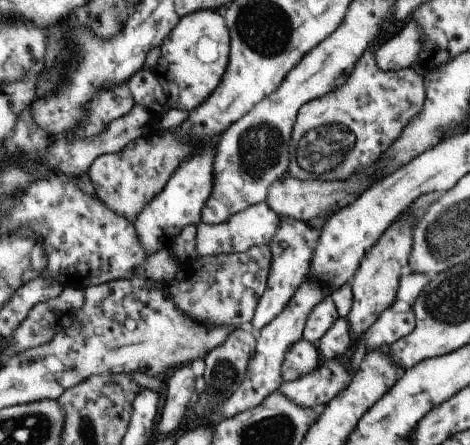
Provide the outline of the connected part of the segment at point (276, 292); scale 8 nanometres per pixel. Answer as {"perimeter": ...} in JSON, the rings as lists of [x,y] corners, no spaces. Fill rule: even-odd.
{"perimeter":[[[279,216],[278,226],[273,237],[268,240],[271,259],[265,280],[264,292],[255,306],[253,317],[247,327],[256,334],[268,321],[271,321],[288,304],[298,285],[307,278],[314,247],[317,245],[319,230],[311,227],[306,221],[294,220]]]}

